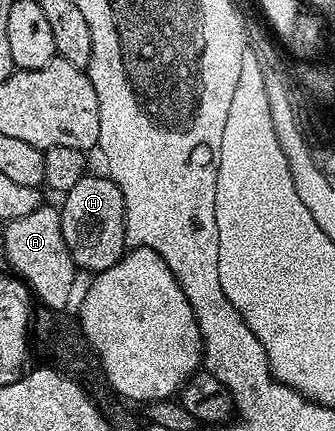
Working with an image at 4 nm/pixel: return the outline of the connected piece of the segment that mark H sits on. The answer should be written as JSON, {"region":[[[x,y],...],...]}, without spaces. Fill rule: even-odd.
{"region":[[[86,175],[70,187],[70,191],[63,194],[58,208],[60,218],[62,219],[62,239],[66,239],[66,247],[70,247],[70,255],[74,259],[77,270],[88,272],[88,275],[95,275],[114,267],[118,259],[124,256],[126,246],[124,236],[126,235],[126,223],[124,222],[124,196],[122,191],[117,187],[115,181],[107,175],[101,177],[92,177]]]}

